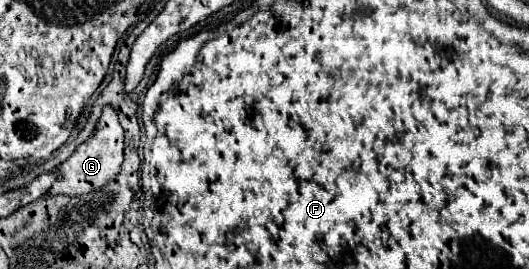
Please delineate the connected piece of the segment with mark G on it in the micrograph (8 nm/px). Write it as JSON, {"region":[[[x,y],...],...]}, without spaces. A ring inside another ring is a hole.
{"region":[[[105,106],[103,114],[97,122],[95,134],[85,140],[63,164],[55,168],[55,172],[59,172],[59,178],[55,180],[55,184],[51,186],[51,192],[47,192],[45,198],[51,196],[85,196],[91,192],[97,192],[99,188],[103,188],[109,180],[115,180],[115,176],[119,176],[119,168],[123,162],[123,128],[117,120],[117,114],[113,108]]]}

